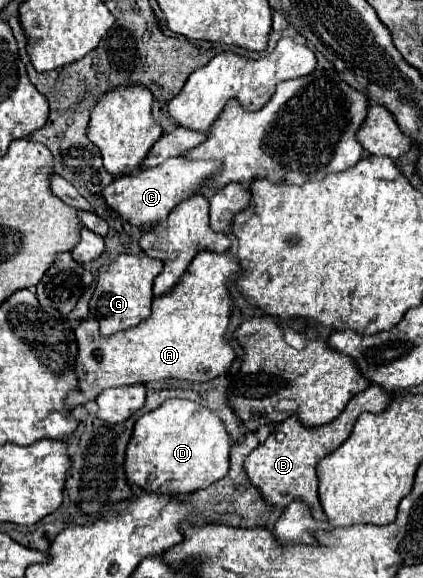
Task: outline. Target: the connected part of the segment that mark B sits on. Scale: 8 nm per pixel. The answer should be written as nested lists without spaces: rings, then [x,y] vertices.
[[[370,384],[364,392],[356,394],[346,410],[332,420],[330,424],[324,424],[320,428],[306,428],[298,422],[298,416],[292,414],[290,418],[286,418],[284,422],[276,424],[272,434],[266,438],[264,444],[260,444],[244,462],[244,470],[250,478],[250,482],[260,490],[262,498],[266,504],[272,504],[274,508],[284,510],[290,502],[300,500],[304,504],[308,504],[308,508],[312,510],[312,516],[316,520],[326,520],[326,514],[318,502],[318,478],[316,478],[316,464],[332,454],[338,446],[342,446],[342,442],[348,440],[348,436],[352,434],[354,422],[362,412],[382,412],[388,402],[390,402],[392,394],[382,390],[380,386]]]

